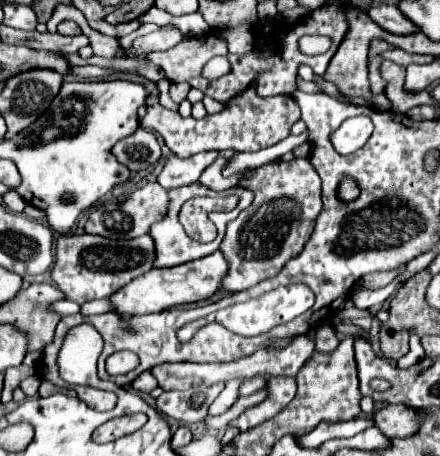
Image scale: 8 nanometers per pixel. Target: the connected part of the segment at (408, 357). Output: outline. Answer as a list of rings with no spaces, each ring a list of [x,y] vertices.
[[[410,333],[410,351],[402,359],[398,359],[398,365],[400,367],[410,367],[410,365],[418,363],[420,359],[424,359],[424,349],[422,349],[420,337],[414,335],[414,333]]]

